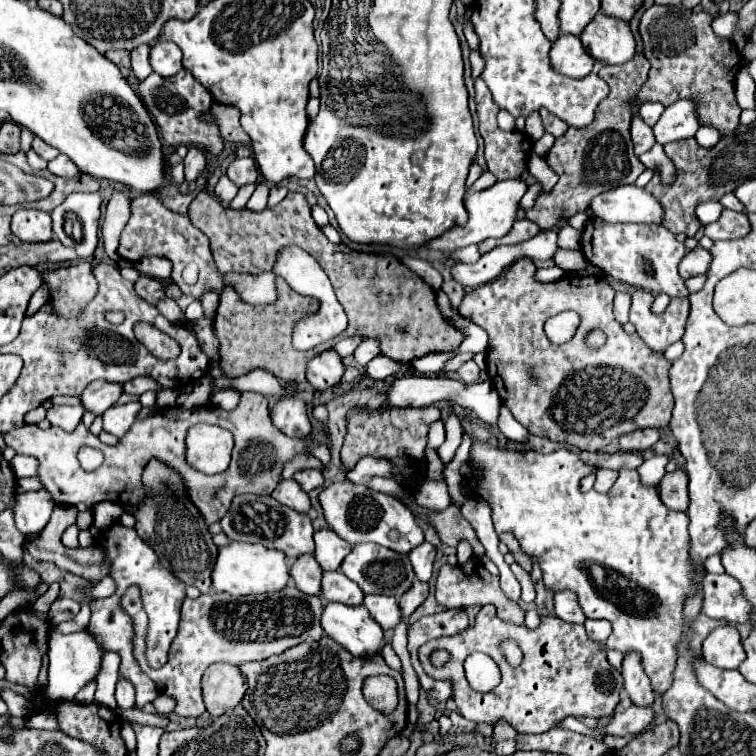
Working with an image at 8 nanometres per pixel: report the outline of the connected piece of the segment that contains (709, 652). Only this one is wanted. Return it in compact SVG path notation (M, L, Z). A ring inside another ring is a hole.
M733 625L713 629L703 641L703 657L707 663L721 669L737 669L745 659L739 631Z

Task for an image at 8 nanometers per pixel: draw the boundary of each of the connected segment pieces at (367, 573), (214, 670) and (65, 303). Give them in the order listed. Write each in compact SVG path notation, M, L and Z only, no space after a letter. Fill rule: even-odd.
M361 543L355 545L351 549L351 553L345 557L341 571L355 581L363 593L381 593L381 595L393 595L393 597L401 597L405 591L409 591L409 587L415 581L415 573L411 567L411 561L407 555L389 551L381 545L375 543Z
M213 663L203 675L203 701L211 717L221 717L241 703L247 691L239 667L229 663Z
M81 259L73 265L69 265L69 267L61 267L61 269L43 273L43 279L45 279L45 283L49 285L49 291L51 291L51 299L55 301L57 313L61 313L61 315L79 313L79 309L83 309L85 303L89 303L93 299L93 295L97 293L97 281L91 275L91 267L93 267L91 261Z

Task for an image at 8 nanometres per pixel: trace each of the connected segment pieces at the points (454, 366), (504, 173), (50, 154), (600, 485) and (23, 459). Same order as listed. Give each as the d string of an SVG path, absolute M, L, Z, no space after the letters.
M457 353L451 361L447 361L447 365L443 367L443 371L457 371L469 359L473 359L473 353Z
M481 77L475 79L475 101L477 101L477 117L479 117L479 133L483 137L485 145L485 161L487 169L497 177L497 181L503 179L519 179L521 173L527 169L529 159L529 137L525 137L519 131L501 131L497 125L497 105L489 93L489 87Z
M39 137L33 139L33 151L35 151L41 159L45 159L45 161L51 161L51 159L55 159L55 157L59 155L57 149L53 149L51 145L45 145L45 141L41 141Z
M597 469L597 481L595 481L595 491L607 493L617 479L617 471L611 469Z
M15 455L11 459L11 469L17 477L33 477L37 475L37 459L27 455Z

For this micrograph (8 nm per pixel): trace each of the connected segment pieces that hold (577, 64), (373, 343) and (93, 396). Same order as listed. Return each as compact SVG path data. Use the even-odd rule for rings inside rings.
M561 35L551 47L551 65L557 73L581 79L591 73L595 59L585 51L579 37Z
M368 339L361 342L354 352L356 362L365 366L373 358L380 354L379 342L376 339Z
M93 381L81 393L81 403L83 403L83 407L87 411L93 411L97 415L103 415L105 409L113 407L121 395L123 395L123 383Z

